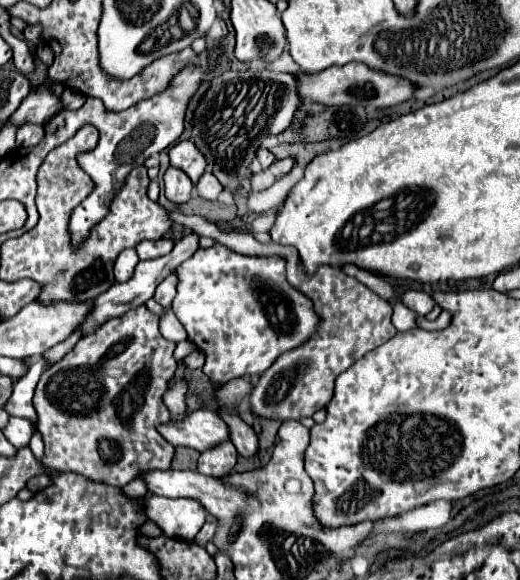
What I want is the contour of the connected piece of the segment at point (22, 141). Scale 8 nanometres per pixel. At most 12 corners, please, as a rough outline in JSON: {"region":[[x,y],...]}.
{"region":[[27,123],[17,131],[17,145],[31,147],[45,135],[41,125]]}

